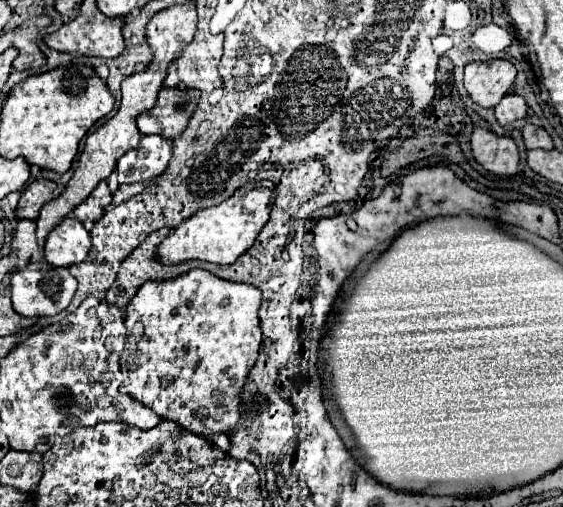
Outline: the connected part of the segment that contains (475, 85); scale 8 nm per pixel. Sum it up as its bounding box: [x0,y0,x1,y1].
[465,59,517,107]

